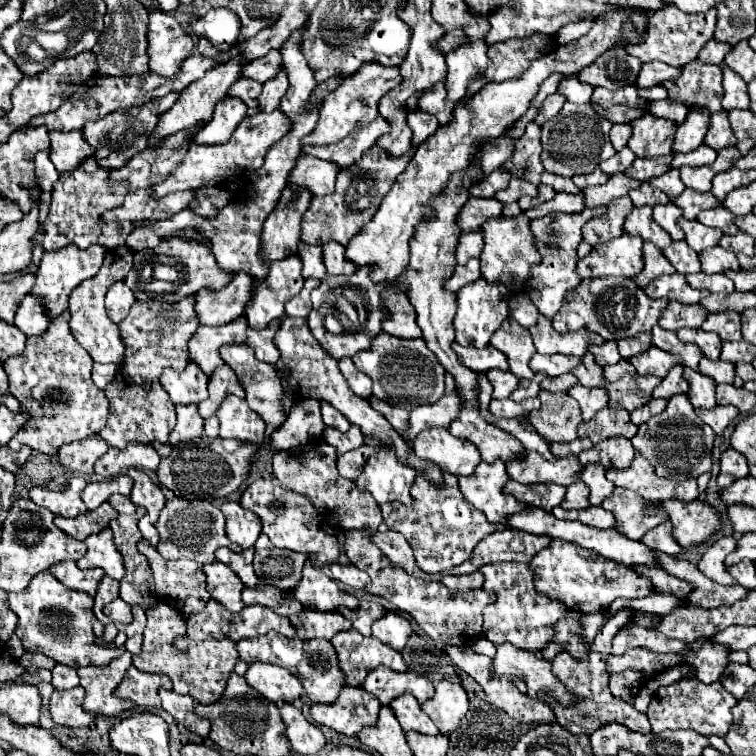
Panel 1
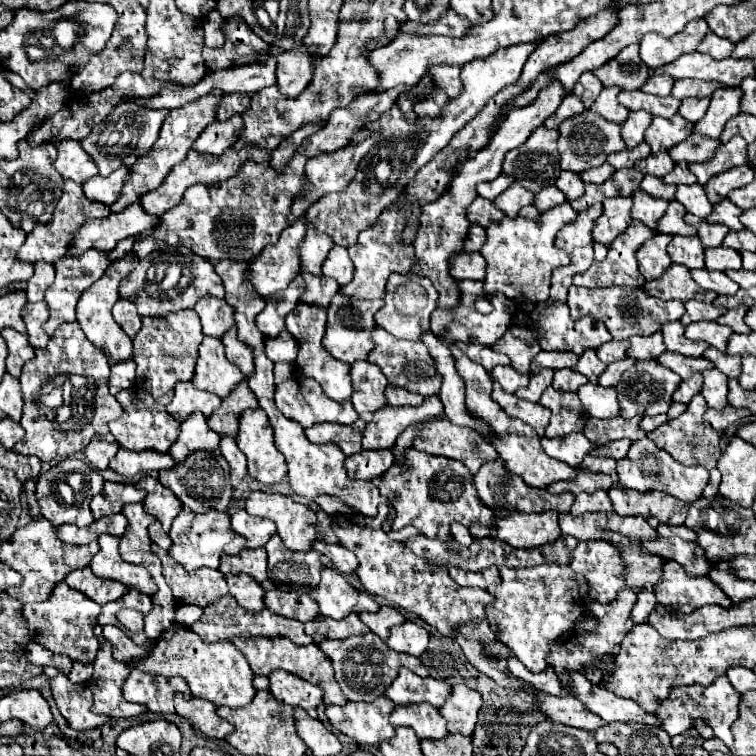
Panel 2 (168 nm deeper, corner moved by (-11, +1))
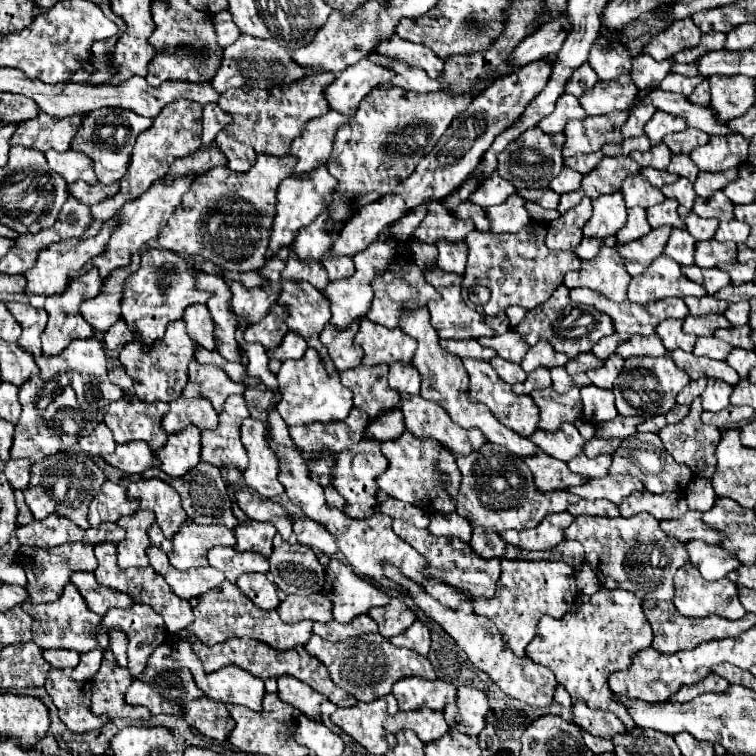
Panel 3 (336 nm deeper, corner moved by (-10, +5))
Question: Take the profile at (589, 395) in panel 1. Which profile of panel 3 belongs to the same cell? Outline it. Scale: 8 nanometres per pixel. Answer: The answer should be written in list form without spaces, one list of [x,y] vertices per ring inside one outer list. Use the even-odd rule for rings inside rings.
[[[588,385],[588,387],[582,387],[580,393],[582,393],[582,403],[584,403],[584,417],[590,423],[598,425],[604,421],[612,421],[618,415],[618,411],[614,407],[612,391]]]

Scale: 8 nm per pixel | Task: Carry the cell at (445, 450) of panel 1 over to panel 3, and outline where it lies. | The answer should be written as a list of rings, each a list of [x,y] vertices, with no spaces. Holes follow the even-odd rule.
[[[402,395],[404,425],[414,435],[424,435],[446,445],[454,457],[464,457],[482,447],[486,439],[478,429],[464,429],[450,421],[446,409],[434,401],[426,401],[420,395]]]

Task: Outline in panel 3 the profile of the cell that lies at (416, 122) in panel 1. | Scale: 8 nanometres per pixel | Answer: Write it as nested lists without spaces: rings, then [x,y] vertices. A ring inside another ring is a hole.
[[[370,53],[368,55],[370,61],[382,65],[382,67],[388,67],[392,69],[396,75],[392,79],[394,85],[406,89],[406,91],[416,91],[416,93],[430,93],[430,91],[438,91],[440,85],[438,81],[430,79],[426,75],[426,71],[422,71],[420,67],[414,67],[414,65],[408,65],[404,61],[398,61],[398,59],[390,59],[390,57],[384,57],[384,55],[378,55],[378,53]]]

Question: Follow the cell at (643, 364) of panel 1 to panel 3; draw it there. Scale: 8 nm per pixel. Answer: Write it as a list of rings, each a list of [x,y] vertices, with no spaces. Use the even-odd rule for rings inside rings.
[[[682,349],[672,351],[670,357],[674,359],[674,363],[678,367],[682,367],[682,371],[686,371],[690,375],[690,379],[716,377],[716,379],[722,379],[722,381],[726,381],[730,385],[740,383],[738,373],[734,373],[734,369],[730,369],[730,365],[726,365],[726,361],[714,361],[714,359],[708,359],[708,357],[696,357],[694,353],[686,353]]]

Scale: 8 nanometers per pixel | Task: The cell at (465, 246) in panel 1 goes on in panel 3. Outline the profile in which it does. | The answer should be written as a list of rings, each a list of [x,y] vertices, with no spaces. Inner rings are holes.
[[[440,201],[428,203],[428,215],[424,221],[416,227],[414,239],[424,243],[434,243],[436,237],[446,237],[450,241],[464,241],[466,233],[474,229],[472,221],[456,219]]]

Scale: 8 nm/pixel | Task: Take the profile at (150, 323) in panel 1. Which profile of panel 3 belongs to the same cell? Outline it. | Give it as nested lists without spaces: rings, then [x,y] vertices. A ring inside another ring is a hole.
[[[176,321],[166,331],[166,337],[162,339],[162,345],[152,345],[142,353],[144,345],[142,341],[130,341],[120,349],[120,365],[126,369],[126,373],[134,379],[134,395],[144,403],[156,403],[164,401],[170,403],[182,395],[182,389],[186,385],[186,373],[188,363],[194,357],[194,341],[186,337],[186,329],[182,329],[182,321]]]

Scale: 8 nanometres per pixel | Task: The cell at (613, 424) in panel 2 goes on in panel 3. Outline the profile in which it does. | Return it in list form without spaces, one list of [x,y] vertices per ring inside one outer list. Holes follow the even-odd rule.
[[[618,415],[614,421],[606,421],[606,425],[596,425],[596,437],[602,439],[626,439],[636,433],[638,419],[636,417],[622,417]]]

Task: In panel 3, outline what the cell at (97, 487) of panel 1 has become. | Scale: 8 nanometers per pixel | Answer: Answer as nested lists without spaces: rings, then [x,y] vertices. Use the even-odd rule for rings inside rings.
[[[106,481],[100,493],[90,503],[88,523],[90,527],[98,527],[100,523],[116,523],[124,515],[132,515],[138,509],[138,501],[126,499],[126,489]]]

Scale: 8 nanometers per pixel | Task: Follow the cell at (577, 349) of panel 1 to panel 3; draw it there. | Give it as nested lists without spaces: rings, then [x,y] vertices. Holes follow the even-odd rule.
[[[560,285],[550,301],[546,305],[540,305],[538,309],[532,309],[526,313],[526,317],[520,321],[520,325],[514,327],[514,331],[526,339],[528,345],[534,345],[536,341],[544,339],[552,343],[552,347],[558,353],[568,355],[568,359],[576,359],[580,353],[588,353],[602,337],[614,333],[614,325],[610,317],[590,305],[580,305],[570,299],[570,289],[566,285]]]

